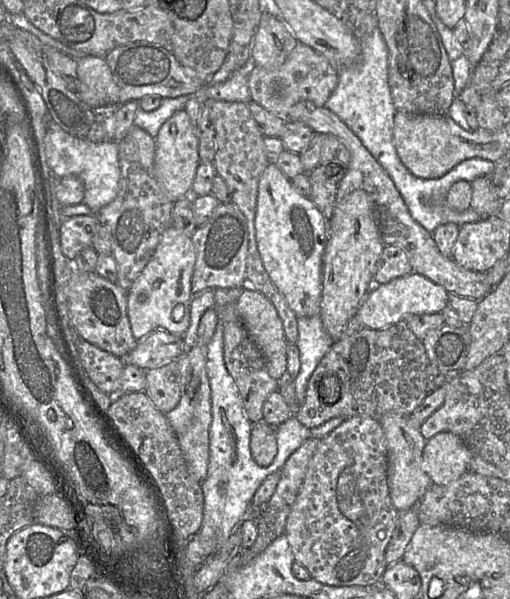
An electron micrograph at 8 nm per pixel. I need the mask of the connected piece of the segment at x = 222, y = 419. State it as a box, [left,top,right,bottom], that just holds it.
[200,320,348,550]

